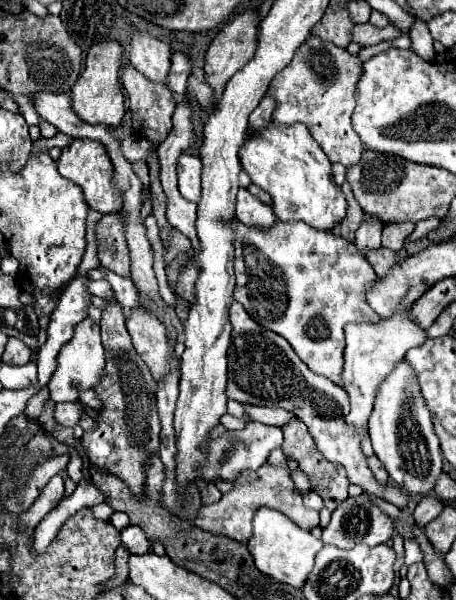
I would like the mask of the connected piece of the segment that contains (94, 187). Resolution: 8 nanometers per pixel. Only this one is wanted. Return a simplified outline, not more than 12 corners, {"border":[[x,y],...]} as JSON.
{"border":[[73,139],[57,169],[83,189],[91,209],[119,211],[103,143]]}

